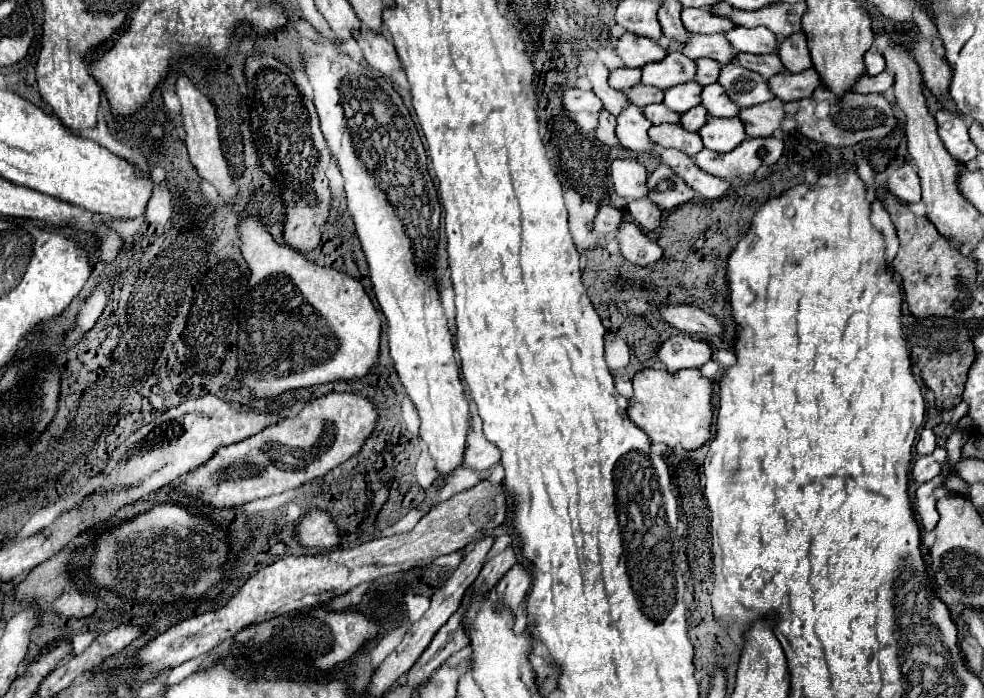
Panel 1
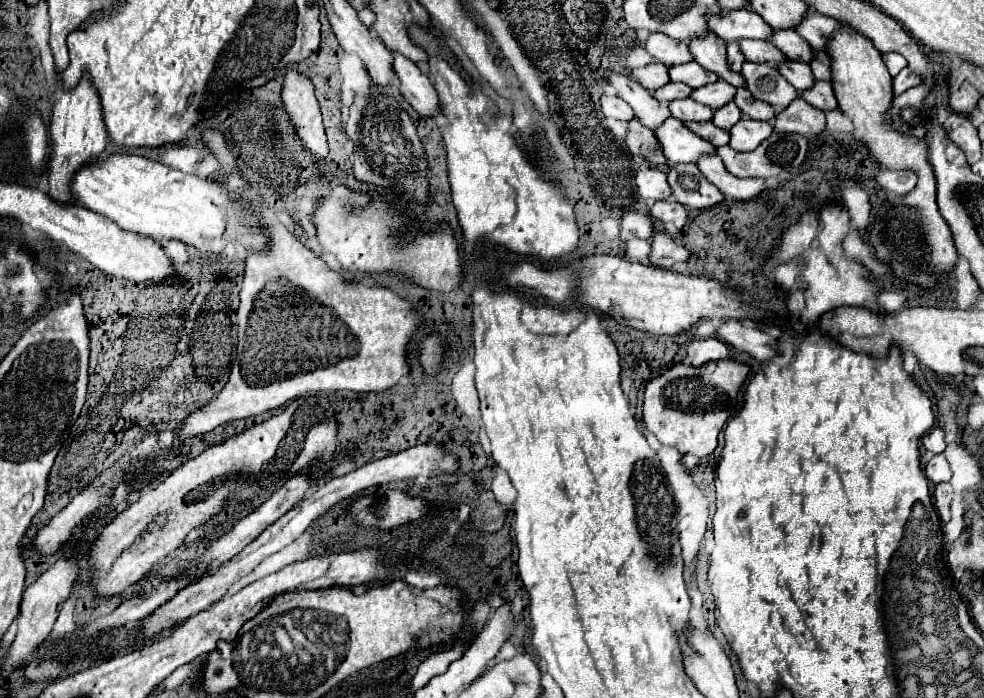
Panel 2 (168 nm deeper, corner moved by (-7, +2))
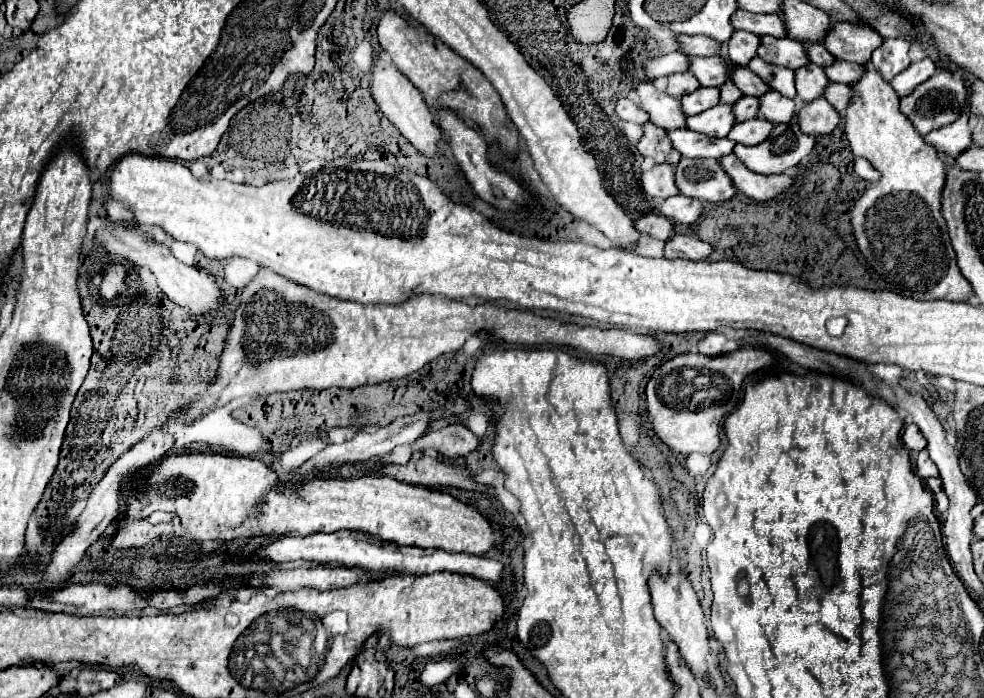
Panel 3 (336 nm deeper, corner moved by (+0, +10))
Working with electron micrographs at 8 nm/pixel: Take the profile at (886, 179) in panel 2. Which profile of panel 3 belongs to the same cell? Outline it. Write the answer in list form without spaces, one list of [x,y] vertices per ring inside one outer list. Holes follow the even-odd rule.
[[[858,157],[856,161],[854,161],[854,171],[862,177],[862,179],[866,179],[866,181],[880,181],[880,173],[866,161],[866,159],[862,159],[862,157]]]

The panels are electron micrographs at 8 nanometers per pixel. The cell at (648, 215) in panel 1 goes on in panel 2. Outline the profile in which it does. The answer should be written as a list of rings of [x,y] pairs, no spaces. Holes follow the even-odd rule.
[[[657,201],[651,209],[651,217],[655,221],[661,221],[669,233],[683,231],[689,217],[689,209],[677,201]]]

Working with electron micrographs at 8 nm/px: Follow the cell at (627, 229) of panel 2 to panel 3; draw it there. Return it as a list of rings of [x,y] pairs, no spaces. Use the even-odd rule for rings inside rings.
[[[658,213],[642,215],[640,219],[634,221],[634,225],[636,225],[636,231],[646,233],[656,239],[662,239],[662,241],[666,241],[674,233],[674,225],[670,223],[670,219],[664,215],[658,215]]]

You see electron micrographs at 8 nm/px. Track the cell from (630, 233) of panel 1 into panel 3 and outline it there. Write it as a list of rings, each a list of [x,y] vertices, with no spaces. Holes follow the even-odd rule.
[[[672,235],[672,239],[668,239],[668,243],[664,245],[664,257],[666,259],[678,259],[678,257],[686,257],[692,261],[704,259],[712,253],[712,247],[704,241],[700,241],[698,237],[688,237],[688,235]]]

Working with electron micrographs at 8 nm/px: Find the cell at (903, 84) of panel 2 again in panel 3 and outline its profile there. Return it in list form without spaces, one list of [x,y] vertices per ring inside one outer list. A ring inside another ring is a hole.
[[[922,59],[922,61],[916,61],[916,63],[910,63],[900,75],[896,75],[896,79],[890,81],[890,85],[894,87],[894,91],[904,97],[908,95],[916,85],[924,83],[926,79],[930,79],[930,75],[934,73],[936,65],[932,59]]]

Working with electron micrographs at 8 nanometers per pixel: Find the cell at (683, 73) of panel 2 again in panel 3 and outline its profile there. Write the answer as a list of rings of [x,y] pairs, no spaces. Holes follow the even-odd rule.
[[[718,55],[694,57],[694,59],[690,59],[688,69],[700,81],[700,87],[720,87],[728,79],[728,69]]]

